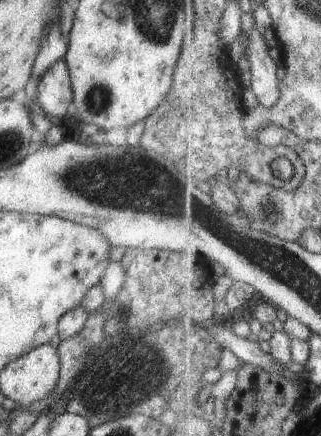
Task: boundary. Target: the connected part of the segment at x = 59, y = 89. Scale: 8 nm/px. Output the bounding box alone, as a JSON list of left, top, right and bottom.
[36,59,73,122]

